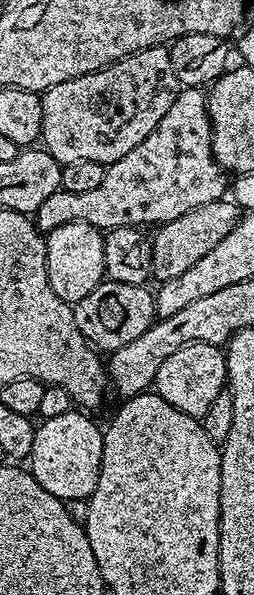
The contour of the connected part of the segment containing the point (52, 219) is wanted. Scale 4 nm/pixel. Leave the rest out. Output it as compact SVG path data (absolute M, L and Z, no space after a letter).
M185 87L169 105L165 117L157 121L153 133L106 168L97 189L89 193L55 191L35 210L33 222L44 233L73 221L85 221L104 232L118 227L142 228L147 225L143 223L162 225L189 213L189 209L197 209L197 205L224 198L228 191L228 176L213 157L204 88Z

